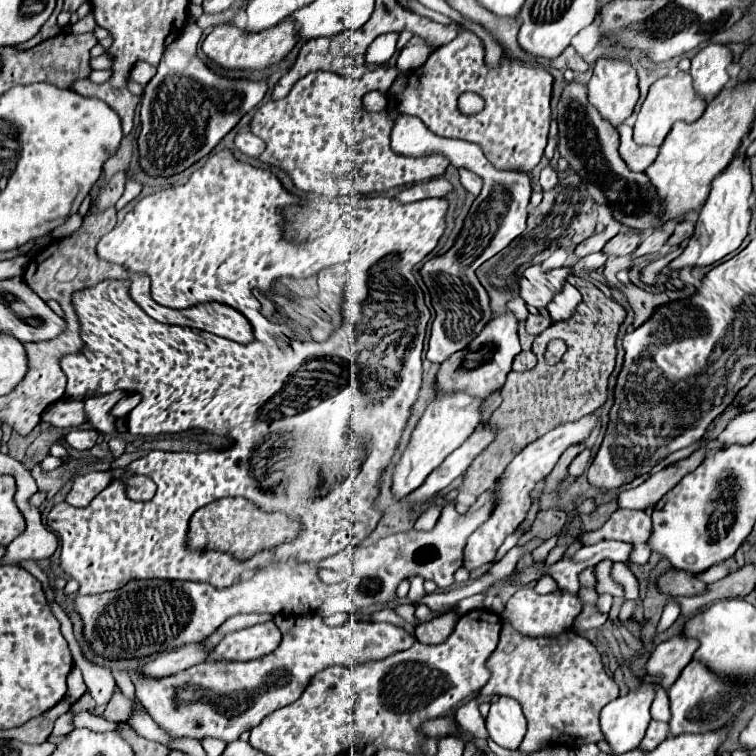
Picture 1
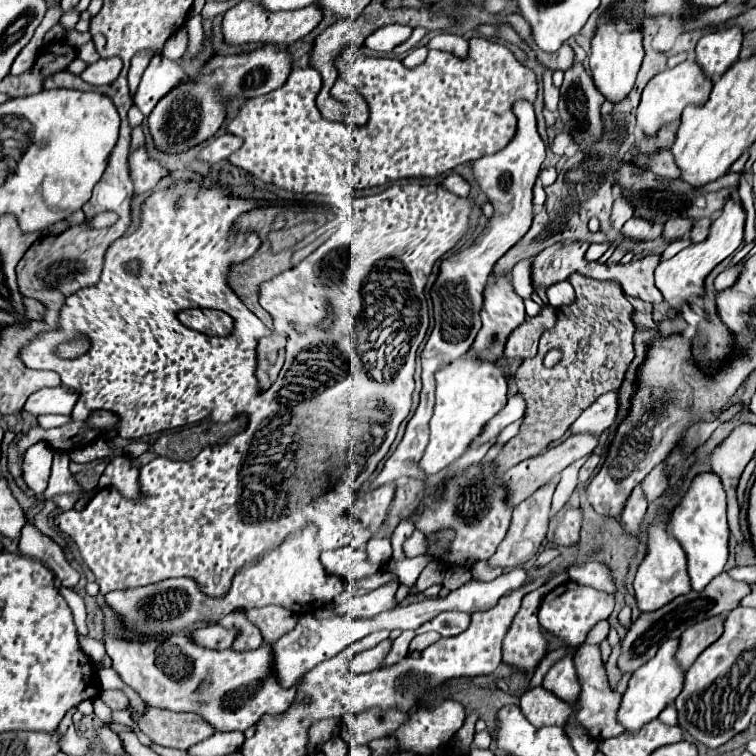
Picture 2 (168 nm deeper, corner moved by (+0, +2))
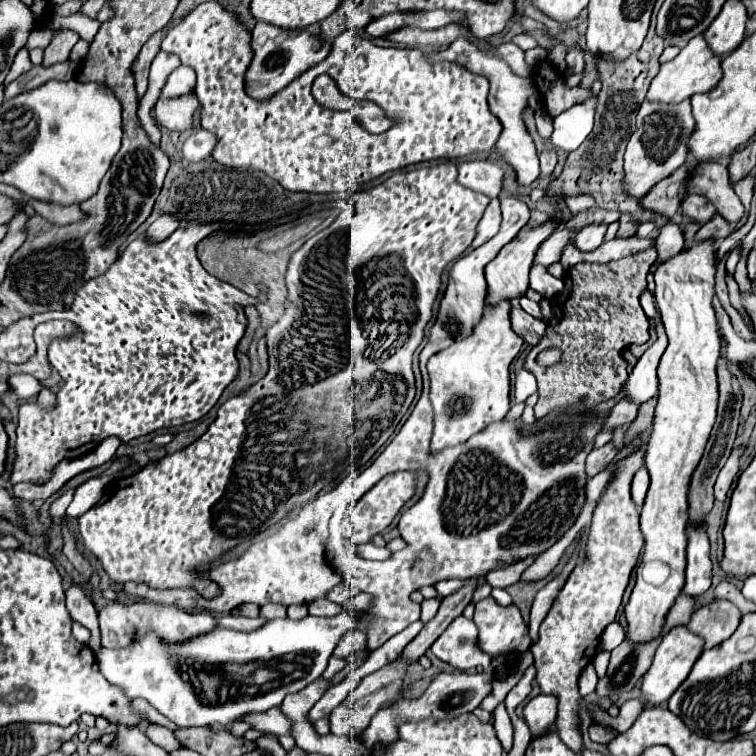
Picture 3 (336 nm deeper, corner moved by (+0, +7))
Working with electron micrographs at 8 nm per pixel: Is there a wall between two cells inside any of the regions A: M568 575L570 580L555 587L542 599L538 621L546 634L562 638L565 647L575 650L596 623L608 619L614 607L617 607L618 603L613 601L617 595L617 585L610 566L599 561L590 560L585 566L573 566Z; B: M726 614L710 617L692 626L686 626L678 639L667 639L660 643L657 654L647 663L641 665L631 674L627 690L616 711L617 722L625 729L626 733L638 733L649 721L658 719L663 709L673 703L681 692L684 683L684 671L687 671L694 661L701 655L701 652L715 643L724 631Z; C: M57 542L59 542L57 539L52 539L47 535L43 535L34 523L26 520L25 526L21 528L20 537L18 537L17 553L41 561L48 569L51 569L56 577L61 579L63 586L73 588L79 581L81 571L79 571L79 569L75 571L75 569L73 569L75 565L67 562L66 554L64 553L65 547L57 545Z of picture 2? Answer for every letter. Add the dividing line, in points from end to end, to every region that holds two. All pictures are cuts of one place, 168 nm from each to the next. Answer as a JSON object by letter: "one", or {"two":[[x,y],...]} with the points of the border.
{"A":{"two":[[570,580],[602,589],[615,595]]},"B":{"two":[[678,640],[674,659],[684,670]]},"C":"one"}

